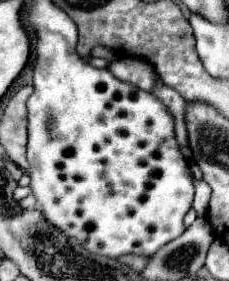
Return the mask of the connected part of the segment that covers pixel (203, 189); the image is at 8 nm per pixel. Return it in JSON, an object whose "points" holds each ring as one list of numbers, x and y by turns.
{"points":[[194,178,194,188,196,188,194,210,198,212,198,216,204,216,206,210,208,210,208,200,210,200,210,186,204,180]]}

